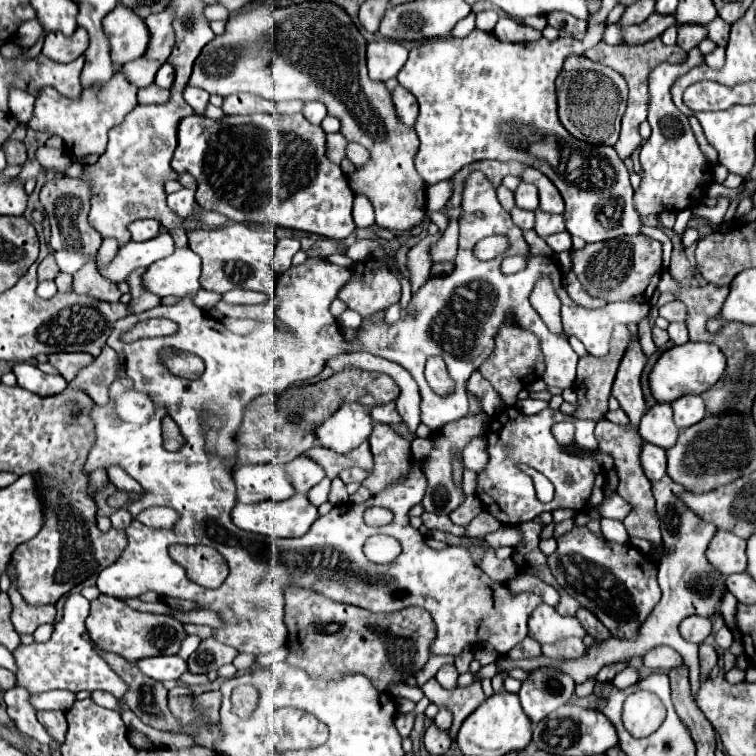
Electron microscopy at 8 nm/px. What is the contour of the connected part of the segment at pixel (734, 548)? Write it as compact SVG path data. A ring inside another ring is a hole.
M718 529L706 551L708 561L722 573L742 573L746 569L746 541L732 531Z

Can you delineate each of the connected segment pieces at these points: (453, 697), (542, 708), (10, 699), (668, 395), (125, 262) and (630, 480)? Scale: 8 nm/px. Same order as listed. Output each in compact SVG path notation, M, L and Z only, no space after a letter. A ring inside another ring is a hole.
M435 678L428 680L422 687L425 696L440 707L448 707L454 713L454 723L450 727L452 737L456 737L462 721L476 711L484 701L486 695L480 687L480 681L468 685L468 687L456 687L456 689L444 689Z
M540 667L528 673L518 695L524 713L532 723L538 723L572 699L574 681L556 667Z
M14 687L14 689L6 691L4 703L8 707L8 715L10 715L16 731L36 739L42 745L50 745L54 739L52 739L52 735L48 735L44 725L40 725L36 710L30 704L29 699L30 694L22 687Z
M688 341L680 347L676 345L672 349L666 349L658 357L658 361L650 373L650 391L658 403L672 403L678 397L688 395L688 393L700 395L700 393L708 391L712 385L716 385L716 381L722 377L724 369L726 369L726 357L724 357L724 353L720 353L720 349L716 345L704 343L704 341L696 341L696 343Z
M160 233L158 237L148 239L144 243L128 241L118 249L116 257L106 267L98 265L98 271L104 279L112 283L122 283L126 281L126 277L130 277L132 271L140 267L148 267L154 261L170 255L172 251L174 251L174 241L168 233Z
M600 419L598 425L596 425L596 439L600 443L600 451L614 457L614 465L616 465L616 471L618 471L618 477L620 477L620 485L618 485L616 491L632 505L632 511L624 519L628 535L634 535L634 537L660 537L660 521L658 521L656 509L654 509L652 483L646 479L644 471L640 469L640 461L638 461L640 445L642 445L640 435L636 433L636 429L632 425L620 427L620 425L610 423L608 419Z

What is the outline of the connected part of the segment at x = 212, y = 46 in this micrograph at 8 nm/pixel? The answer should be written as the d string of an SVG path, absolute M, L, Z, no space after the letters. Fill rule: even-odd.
M302 3L284 9L270 9L268 5L264 5L228 19L226 31L220 37L214 37L208 45L204 45L202 53L194 61L190 85L202 87L208 93L216 93L220 97L236 93L252 93L276 103L288 99L298 101L316 99L324 103L328 113L340 119L342 123L340 133L348 141L360 143L370 151L370 161L362 169L356 169L356 173L350 175L352 191L362 193L370 199L378 227L404 233L420 225L426 217L426 187L414 169L414 155L418 153L418 135L414 129L398 121L390 99L390 91L384 87L384 83L372 81L366 69L360 67L354 69L354 59L366 59L366 41L352 23L352 19L340 7L330 3ZM256 15L258 19L272 15L274 29L270 31L268 21L262 21L258 29Z

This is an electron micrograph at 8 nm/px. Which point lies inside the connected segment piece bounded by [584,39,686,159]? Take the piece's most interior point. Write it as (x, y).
(634, 62)

